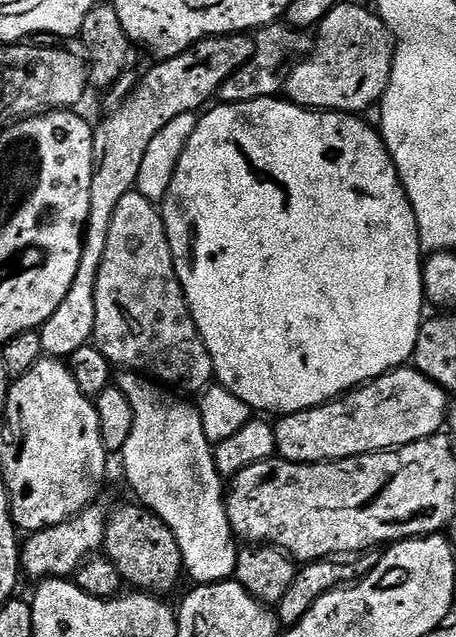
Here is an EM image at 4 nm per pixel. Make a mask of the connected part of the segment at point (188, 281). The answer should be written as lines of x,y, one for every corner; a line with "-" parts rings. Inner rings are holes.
263,97
241,105
220,103
217,106
217,109
209,108
203,114
205,117
197,120
194,135
178,159
174,179
170,179
168,194
162,202
162,216
176,274
212,360
212,371
219,388
227,389
253,411
261,409
264,413
287,415
318,409
393,369
407,366
413,360
420,326
426,320
424,267
418,223
383,137
359,116
309,111
287,99

